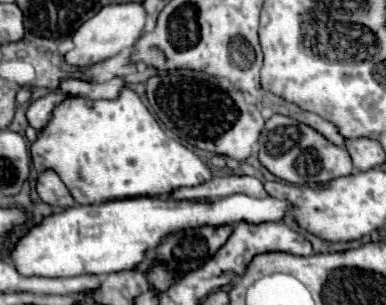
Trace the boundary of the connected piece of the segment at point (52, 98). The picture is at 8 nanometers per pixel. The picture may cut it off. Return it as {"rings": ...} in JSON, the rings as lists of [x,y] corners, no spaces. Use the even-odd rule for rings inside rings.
{"rings":[[[49,92],[47,96],[35,100],[35,102],[29,106],[29,110],[27,110],[27,120],[29,120],[29,124],[31,124],[37,132],[39,132],[41,128],[45,128],[45,124],[47,124],[49,118],[51,118],[53,108],[55,108],[63,98],[65,98],[65,94]]]}

